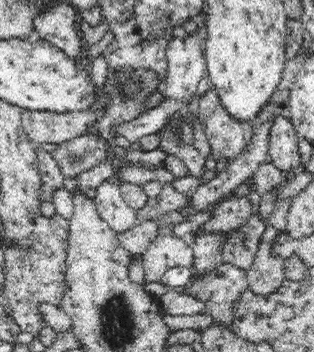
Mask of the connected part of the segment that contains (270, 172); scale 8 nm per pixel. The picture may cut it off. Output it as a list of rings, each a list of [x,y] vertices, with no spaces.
[[[271,162],[263,163],[259,165],[257,172],[254,172],[248,183],[243,183],[232,190],[232,193],[227,193],[219,197],[216,201],[213,201],[206,210],[213,212],[221,202],[225,202],[229,196],[233,194],[236,196],[249,196],[251,192],[257,192],[260,196],[274,192],[278,188],[284,188],[288,183],[289,173],[281,172],[277,167],[275,167]]]

